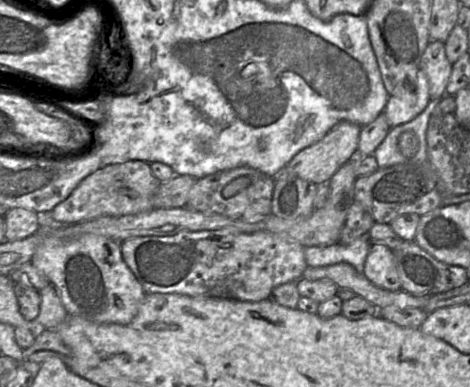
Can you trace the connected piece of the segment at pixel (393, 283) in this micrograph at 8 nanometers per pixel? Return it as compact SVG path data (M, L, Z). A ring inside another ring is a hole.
M372 244L364 263L363 274L379 288L389 291L401 290L393 251L383 244Z

